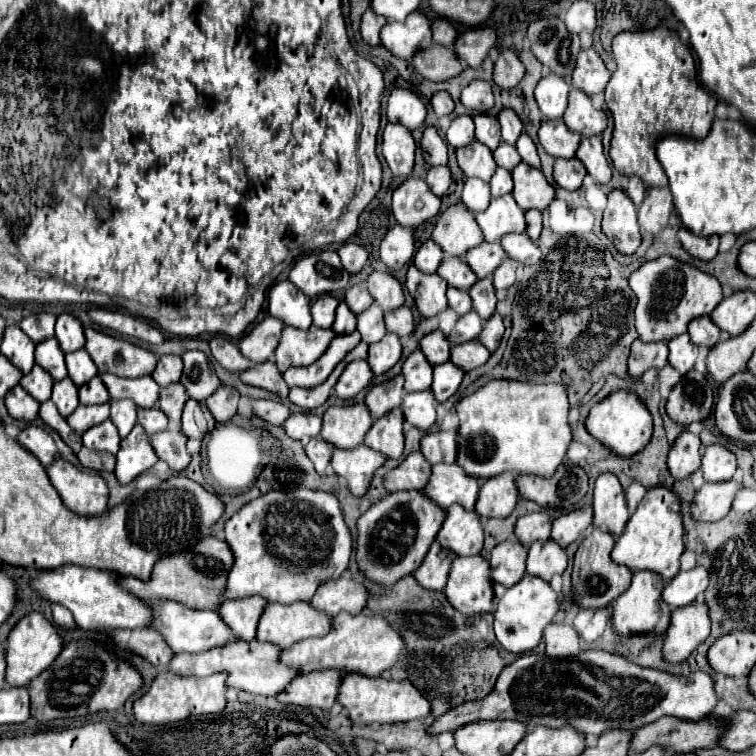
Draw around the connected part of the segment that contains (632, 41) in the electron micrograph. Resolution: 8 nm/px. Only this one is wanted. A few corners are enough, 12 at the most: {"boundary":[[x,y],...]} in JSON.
{"boundary":[[677,32],[613,38],[609,158],[667,186],[655,144],[705,138],[717,100]]}

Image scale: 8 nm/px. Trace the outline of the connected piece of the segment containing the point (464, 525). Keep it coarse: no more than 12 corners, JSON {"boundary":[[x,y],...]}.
{"boundary":[[459,504],[435,538],[457,556],[483,548],[483,524]]}

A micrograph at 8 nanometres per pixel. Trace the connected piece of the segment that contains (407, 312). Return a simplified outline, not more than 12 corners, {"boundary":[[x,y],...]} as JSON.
{"boundary":[[407,306],[385,312],[387,332],[399,338],[415,328],[413,312]]}

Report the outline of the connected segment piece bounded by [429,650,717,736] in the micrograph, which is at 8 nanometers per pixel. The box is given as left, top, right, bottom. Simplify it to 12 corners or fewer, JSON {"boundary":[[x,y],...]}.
{"boundary":[[603,650],[523,654],[491,694],[429,726],[479,720],[637,730],[701,720],[717,694]]}

